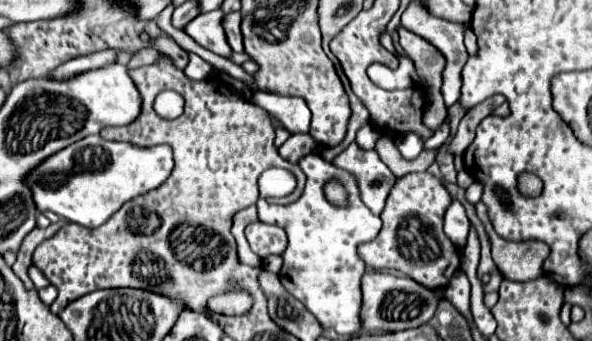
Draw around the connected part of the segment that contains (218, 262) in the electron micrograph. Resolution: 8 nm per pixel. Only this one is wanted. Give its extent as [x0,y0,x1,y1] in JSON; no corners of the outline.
[34,55,302,315]

